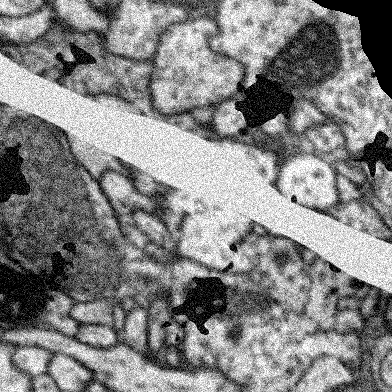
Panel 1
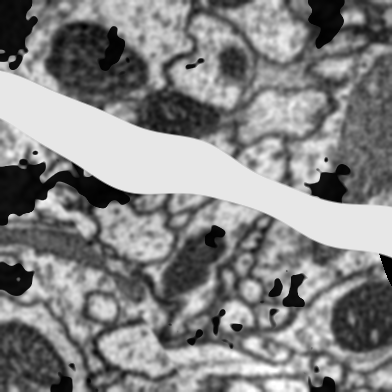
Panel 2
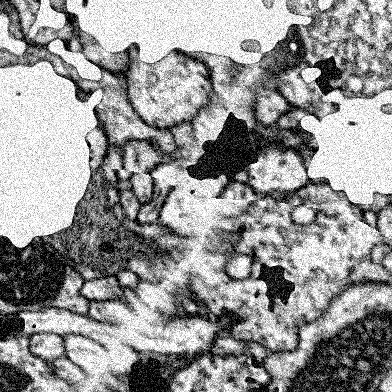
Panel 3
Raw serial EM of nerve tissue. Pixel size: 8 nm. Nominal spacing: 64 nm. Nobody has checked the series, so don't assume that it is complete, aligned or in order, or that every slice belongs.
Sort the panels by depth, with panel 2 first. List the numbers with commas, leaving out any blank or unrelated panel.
2, 1, 3

